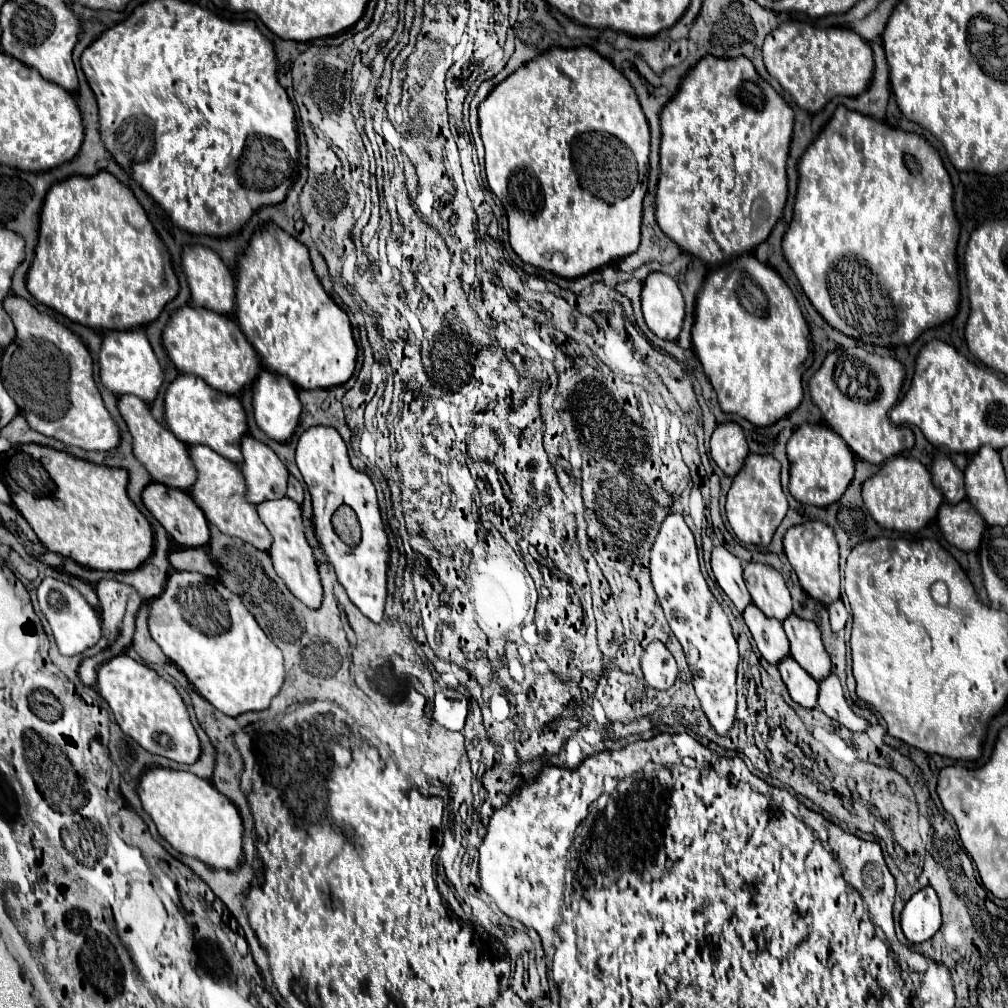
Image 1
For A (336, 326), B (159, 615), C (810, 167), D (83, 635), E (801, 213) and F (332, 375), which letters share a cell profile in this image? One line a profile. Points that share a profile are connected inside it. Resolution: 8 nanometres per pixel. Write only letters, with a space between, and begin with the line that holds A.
A F
B
C E
D

